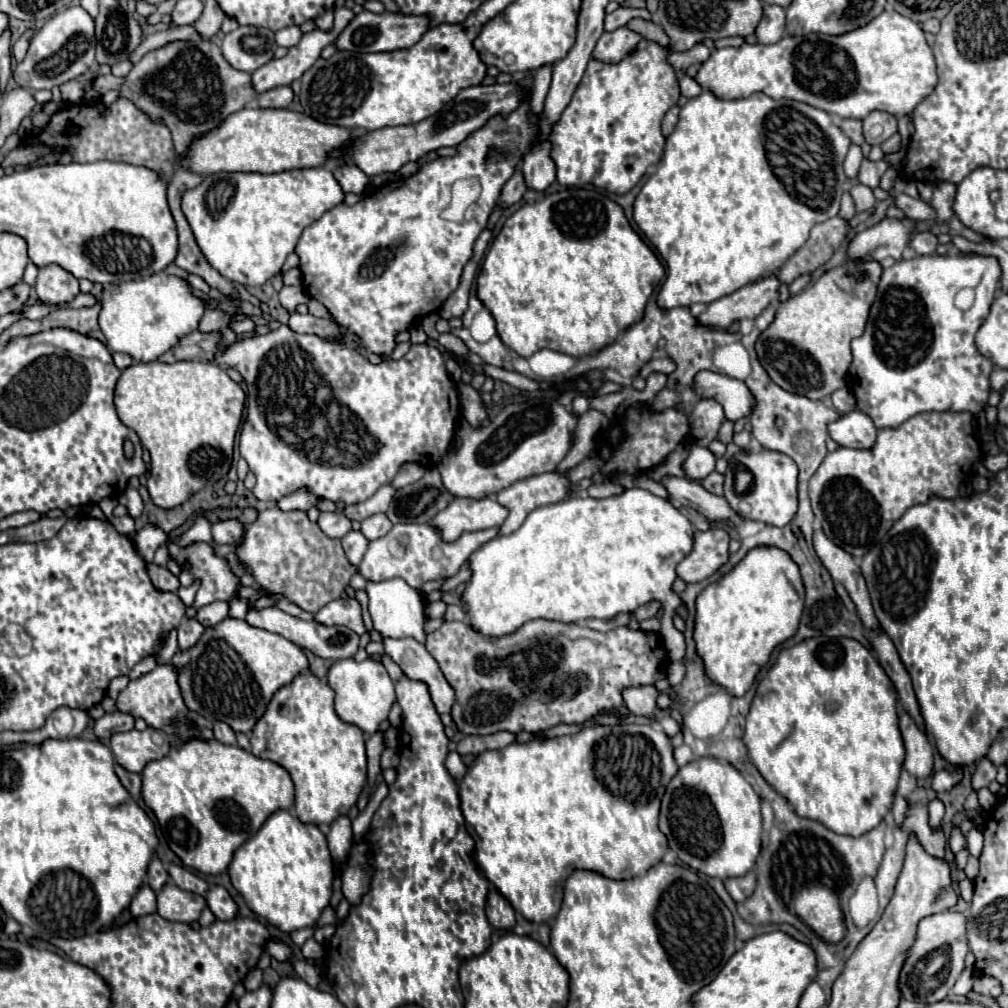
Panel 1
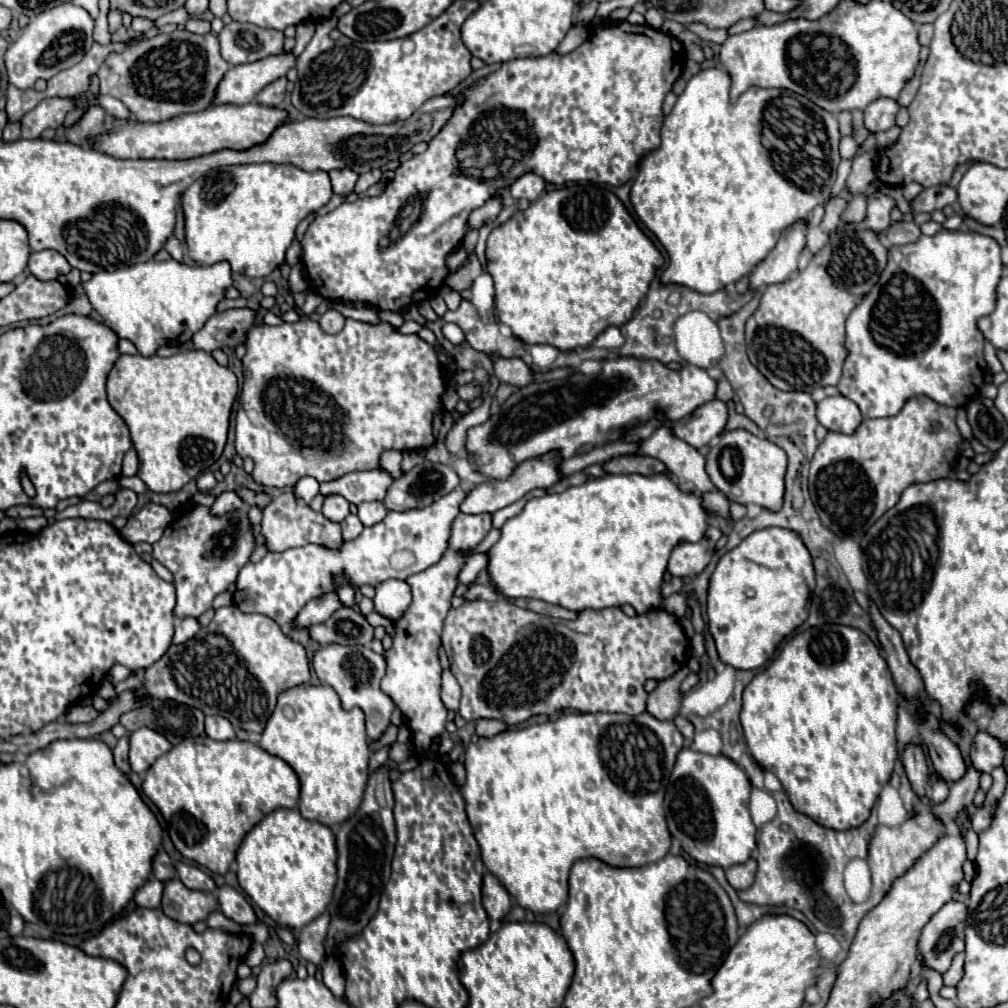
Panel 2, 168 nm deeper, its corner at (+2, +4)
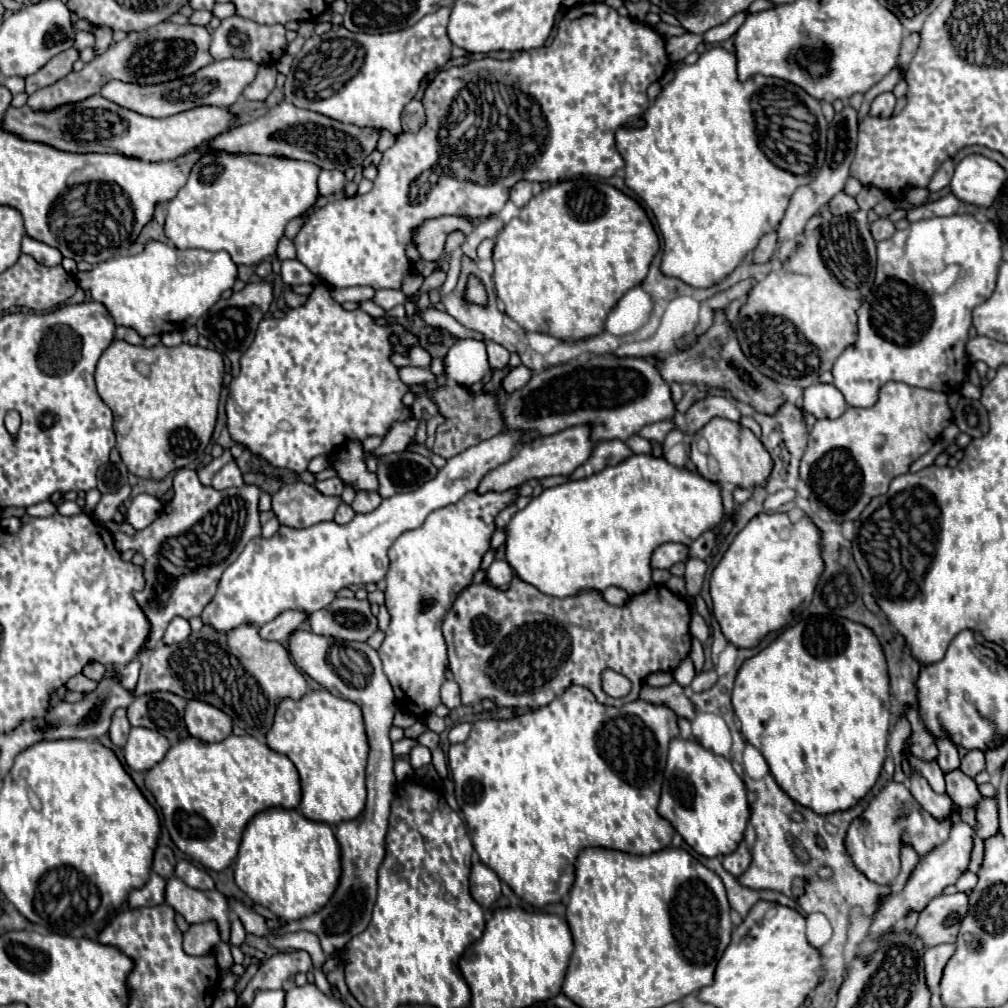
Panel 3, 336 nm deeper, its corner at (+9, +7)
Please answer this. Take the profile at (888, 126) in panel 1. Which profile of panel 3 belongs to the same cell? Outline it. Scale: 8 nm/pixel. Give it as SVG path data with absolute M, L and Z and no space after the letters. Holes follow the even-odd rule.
M880 93L870 103L870 117L890 117L896 105L896 97L892 93Z

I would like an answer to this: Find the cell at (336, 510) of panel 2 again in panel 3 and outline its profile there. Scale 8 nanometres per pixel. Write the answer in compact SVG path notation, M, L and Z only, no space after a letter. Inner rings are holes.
M332 477L332 479L326 479L326 481L318 481L316 483L316 489L322 493L322 495L328 495L328 497L338 497L344 489L344 485L340 483L340 479Z

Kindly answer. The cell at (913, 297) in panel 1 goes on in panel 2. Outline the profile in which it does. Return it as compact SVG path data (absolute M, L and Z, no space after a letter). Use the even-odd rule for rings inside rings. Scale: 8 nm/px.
M941 228L935 236L923 236L919 238L919 242L907 244L907 246L891 246L889 248L889 262L887 268L881 272L879 282L871 288L871 292L863 298L863 302L851 312L849 320L847 320L847 336L845 336L845 348L847 348L847 360L843 364L843 376L837 384L837 390L853 400L861 414L865 418L885 418L885 416L895 416L903 404L913 398L913 396L929 396L939 404L945 406L965 406L967 400L975 398L981 384L983 384L983 376L985 376L985 358L983 358L983 334L977 328L977 320L985 314L991 314L995 308L995 298L997 298L997 284L1003 272L1003 262L1001 262L1001 246L991 238L991 236L983 236L971 230L945 230Z

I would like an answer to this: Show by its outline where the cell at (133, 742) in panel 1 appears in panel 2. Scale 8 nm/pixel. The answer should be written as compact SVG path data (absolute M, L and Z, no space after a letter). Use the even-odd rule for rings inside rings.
M139 728L137 732L131 732L131 750L129 750L131 770L137 774L145 774L151 768L151 764L169 750L171 750L169 740L151 728Z

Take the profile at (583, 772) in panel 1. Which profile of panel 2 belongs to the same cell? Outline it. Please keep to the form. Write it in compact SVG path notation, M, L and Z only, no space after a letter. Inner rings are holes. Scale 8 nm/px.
M591 712L563 714L557 720L551 720L545 724L533 724L527 728L519 728L519 730L505 730L491 738L479 738L477 742L471 742L465 750L467 782L463 784L461 794L467 802L467 816L473 826L475 838L479 842L481 856L483 856L487 870L499 878L499 882L507 888L507 892L517 900L519 906L529 908L531 912L547 914L547 912L555 912L561 904L567 902L569 870L571 870L573 862L579 858L599 858L599 860L607 862L609 866L617 866L617 868L637 868L637 866L657 862L671 848L671 834L667 828L667 820L661 814L663 814L665 788L667 788L671 770L675 766L677 752L683 748L683 744L685 744L685 740L671 720L661 722L647 712L643 712L639 716L601 714L601 712L599 714L591 714Z

